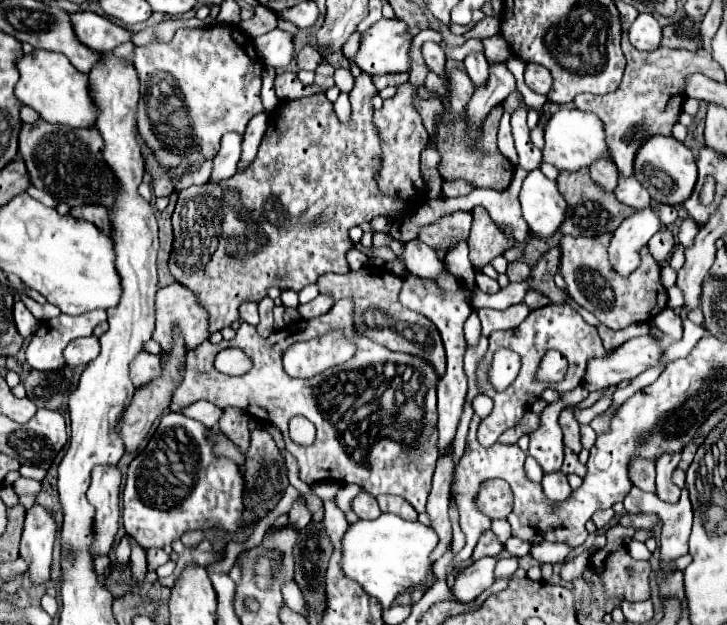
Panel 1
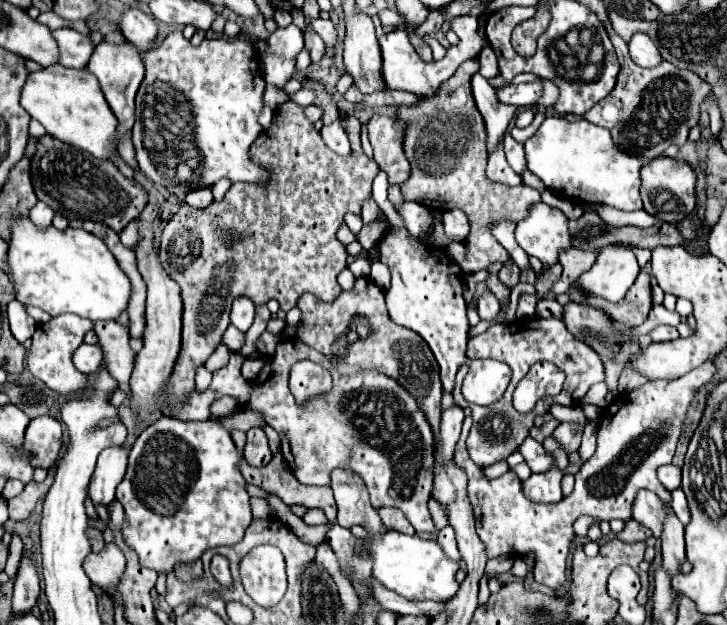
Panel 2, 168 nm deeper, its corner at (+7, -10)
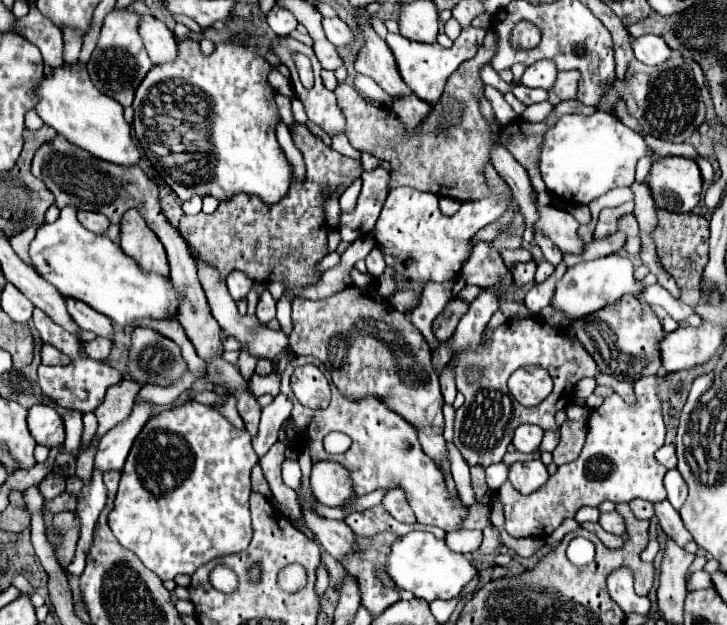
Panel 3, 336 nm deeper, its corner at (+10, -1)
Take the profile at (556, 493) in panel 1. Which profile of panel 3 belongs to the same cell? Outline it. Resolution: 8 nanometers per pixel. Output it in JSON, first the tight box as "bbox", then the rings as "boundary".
{"bbox":[509,461,549,495],"boundary":[[[517,461],[509,469],[509,481],[519,493],[529,495],[549,481],[549,473],[541,461]]]}

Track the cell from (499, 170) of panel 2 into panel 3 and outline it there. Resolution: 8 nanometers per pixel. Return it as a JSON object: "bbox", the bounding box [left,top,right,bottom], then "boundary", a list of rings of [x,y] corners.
{"bbox":[375,163,513,305],"boundary":[[[491,163],[485,165],[485,181],[489,187],[489,197],[463,203],[461,209],[451,217],[441,213],[439,197],[433,193],[423,193],[413,187],[391,189],[381,217],[375,225],[375,241],[383,251],[387,267],[391,267],[395,273],[395,291],[413,291],[419,305],[423,285],[427,281],[445,283],[459,275],[461,265],[467,259],[467,251],[471,249],[471,237],[485,225],[497,221],[513,203],[509,185],[493,169]]]}

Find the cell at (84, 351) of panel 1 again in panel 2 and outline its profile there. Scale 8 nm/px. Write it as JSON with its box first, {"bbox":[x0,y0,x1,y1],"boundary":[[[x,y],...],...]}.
{"bbox":[74,344,104,374],"boundary":[[[82,344],[76,352],[74,352],[74,364],[80,372],[84,374],[94,374],[100,370],[104,360],[104,354],[100,350],[100,346],[90,346],[90,344]]]}

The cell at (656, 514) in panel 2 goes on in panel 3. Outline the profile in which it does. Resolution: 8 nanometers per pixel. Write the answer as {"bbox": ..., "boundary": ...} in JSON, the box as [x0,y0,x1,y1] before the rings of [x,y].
{"bbox":[655,499,691,547],"boundary":[[[667,499],[655,503],[655,517],[659,519],[661,529],[663,529],[669,537],[673,537],[681,547],[691,541],[691,535],[689,535],[689,531],[685,529],[679,513],[669,505]]]}

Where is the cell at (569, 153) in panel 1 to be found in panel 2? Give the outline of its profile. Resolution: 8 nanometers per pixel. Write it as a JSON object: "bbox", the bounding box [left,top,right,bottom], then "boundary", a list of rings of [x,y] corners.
{"bbox":[526,116,640,210],"boundary":[[[548,116],[538,132],[526,142],[528,170],[534,172],[548,190],[562,194],[574,204],[608,204],[618,210],[640,210],[640,158],[620,150],[612,142],[610,130],[588,120],[568,122]]]}

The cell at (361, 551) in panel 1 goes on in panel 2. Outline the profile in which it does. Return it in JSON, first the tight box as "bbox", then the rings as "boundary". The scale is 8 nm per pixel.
{"bbox":[368,532,460,602],"boundary":[[[384,532],[382,540],[368,544],[368,550],[374,560],[372,574],[388,590],[408,598],[408,600],[438,600],[448,602],[456,596],[460,584],[456,582],[458,562],[446,556],[442,546],[432,540],[422,540],[418,536],[406,536],[400,532]]]}

